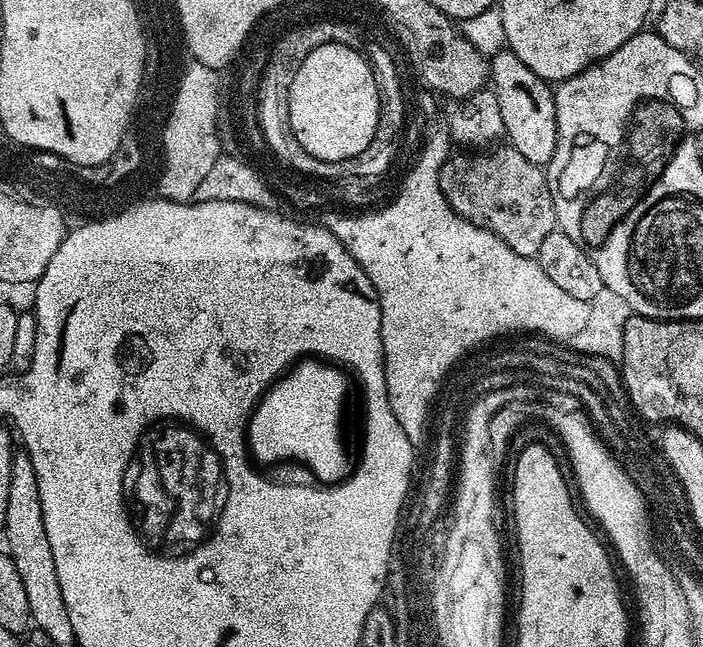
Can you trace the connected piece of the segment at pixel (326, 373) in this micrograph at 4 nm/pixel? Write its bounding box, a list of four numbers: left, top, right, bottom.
[246,358,354,486]

